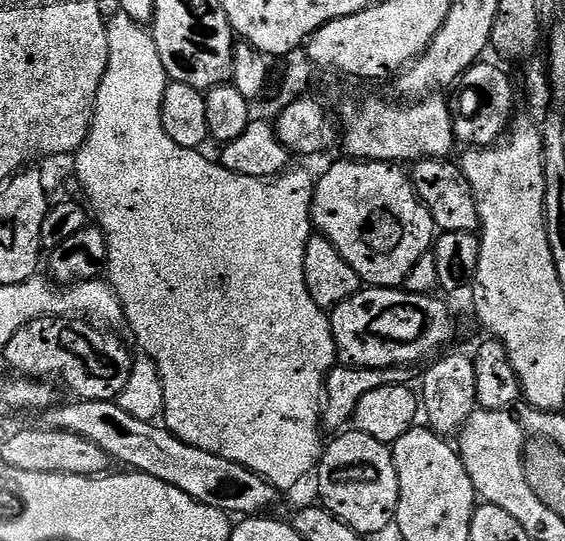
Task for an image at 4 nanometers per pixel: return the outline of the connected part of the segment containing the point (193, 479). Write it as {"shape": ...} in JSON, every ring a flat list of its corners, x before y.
{"shape":[[71,400,71,405,59,403,41,414,41,424,47,429,56,431,72,431,76,435,84,435,84,439,92,439,100,451,107,453,119,466,136,473,147,473,204,503,208,507,216,507,221,513,235,515,242,513,243,518,265,514,277,503,279,490,274,484,253,473,240,463,232,463,220,455,212,455,208,451,200,451,200,447,192,447,171,433,169,429,158,423,141,421,136,415,128,415,121,404,113,401]]}

